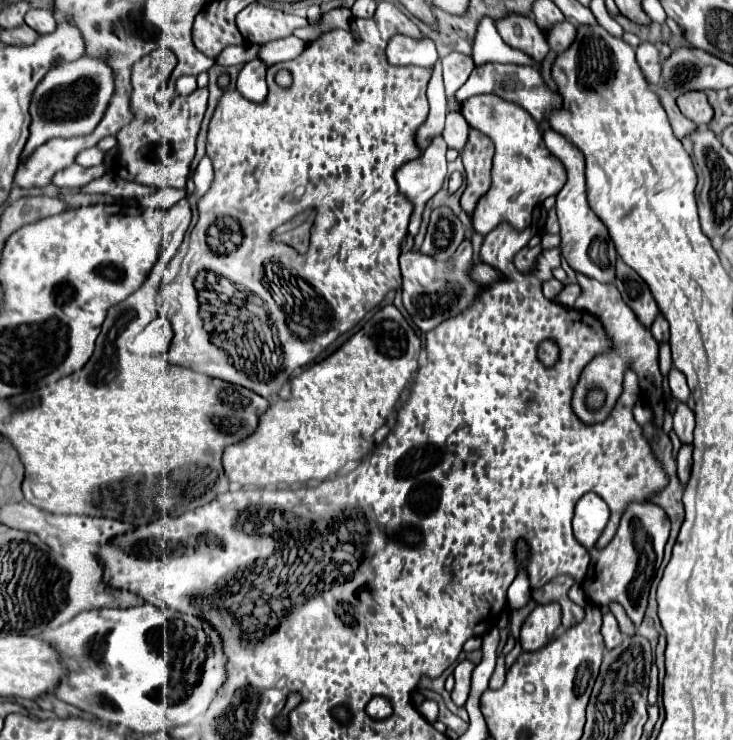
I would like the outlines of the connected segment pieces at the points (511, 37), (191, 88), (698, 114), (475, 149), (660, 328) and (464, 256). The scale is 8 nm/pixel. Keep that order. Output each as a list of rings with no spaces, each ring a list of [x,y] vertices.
[[[508,13],[508,17],[496,19],[494,25],[510,47],[516,47],[532,55],[536,61],[542,61],[546,57],[550,47],[532,17],[520,17],[520,13]]]
[[[180,77],[178,81],[176,81],[176,91],[178,91],[178,95],[190,95],[190,93],[194,93],[196,91],[196,77]]]
[[[688,91],[688,93],[682,93],[678,99],[676,99],[680,111],[690,119],[694,121],[696,125],[708,125],[714,117],[714,109],[710,107],[708,103],[708,97],[706,93],[702,91]]]
[[[470,129],[468,141],[460,151],[460,155],[466,169],[466,189],[460,197],[460,205],[470,215],[478,199],[490,187],[490,169],[492,169],[492,157],[494,157],[492,139],[484,137],[484,133],[478,133],[478,129]]]
[[[660,313],[656,315],[656,321],[652,323],[650,331],[652,331],[652,335],[654,335],[654,339],[656,339],[658,343],[668,341],[668,321],[664,321],[664,317],[660,317]]]
[[[466,239],[458,251],[454,253],[452,261],[440,263],[420,251],[408,251],[400,255],[400,269],[402,269],[402,299],[406,311],[412,315],[412,321],[418,325],[422,333],[434,329],[444,319],[458,315],[464,311],[474,297],[478,295],[478,285],[472,283],[466,275],[468,267],[472,265],[472,241]]]

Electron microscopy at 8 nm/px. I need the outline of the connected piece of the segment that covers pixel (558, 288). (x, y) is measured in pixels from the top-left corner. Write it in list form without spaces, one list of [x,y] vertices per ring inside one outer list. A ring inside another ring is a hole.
[[[552,279],[552,281],[546,281],[542,289],[544,289],[544,293],[546,293],[546,297],[548,297],[548,299],[556,299],[556,297],[562,293],[564,283],[562,283],[562,281],[558,281],[558,279]]]

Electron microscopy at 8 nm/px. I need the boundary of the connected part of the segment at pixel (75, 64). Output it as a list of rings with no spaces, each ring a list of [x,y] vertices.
[[[80,57],[76,61],[56,61],[52,69],[44,75],[40,85],[32,93],[30,101],[30,137],[22,151],[22,161],[26,161],[34,149],[56,137],[82,137],[96,129],[102,121],[104,111],[110,105],[112,93],[116,89],[112,67],[100,57]]]

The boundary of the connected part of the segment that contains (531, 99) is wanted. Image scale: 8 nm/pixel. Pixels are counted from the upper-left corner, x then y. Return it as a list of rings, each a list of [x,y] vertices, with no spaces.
[[[486,63],[480,67],[474,67],[474,73],[468,77],[468,81],[456,91],[454,99],[458,103],[464,103],[468,97],[472,95],[480,95],[480,93],[496,93],[508,101],[514,101],[518,105],[522,105],[538,123],[548,121],[548,117],[560,109],[562,105],[562,97],[558,91],[550,89],[540,71],[534,67],[520,67],[520,65],[500,65],[500,63]]]

